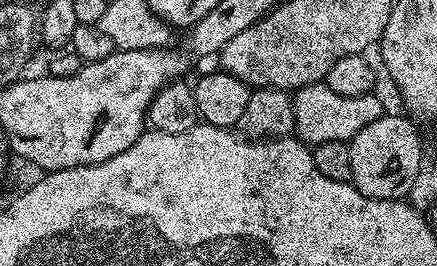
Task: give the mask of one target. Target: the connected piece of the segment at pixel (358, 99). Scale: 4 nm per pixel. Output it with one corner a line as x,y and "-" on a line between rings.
316,82
296,91
292,95
295,122
293,128
296,137
310,147
324,142
348,142
354,138
371,120
379,120
383,113
381,102
376,93
363,96
339,96
331,92
324,82

